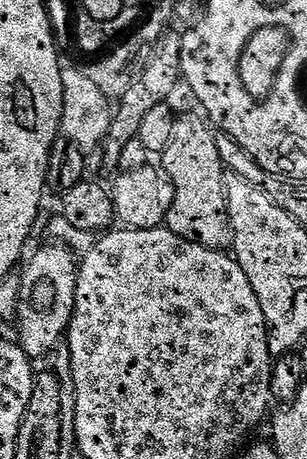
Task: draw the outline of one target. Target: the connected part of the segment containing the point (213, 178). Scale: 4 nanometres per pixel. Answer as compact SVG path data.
M186 113L176 117L173 133L170 134L169 143L162 154L162 160L164 160L163 174L168 176L173 189L176 191L168 210L166 226L178 237L189 239L192 243L213 249L224 249L230 243L228 215L225 211L224 201L226 168L223 161L218 157L218 145L213 128L199 114L197 115Z

